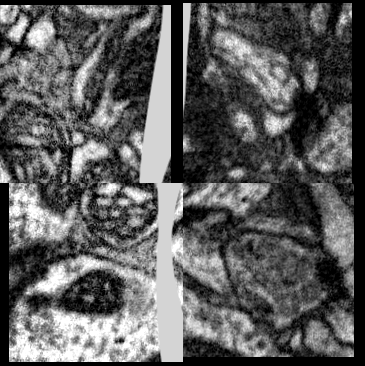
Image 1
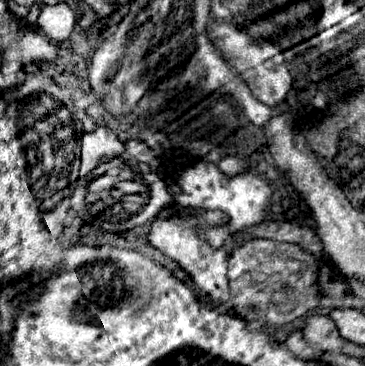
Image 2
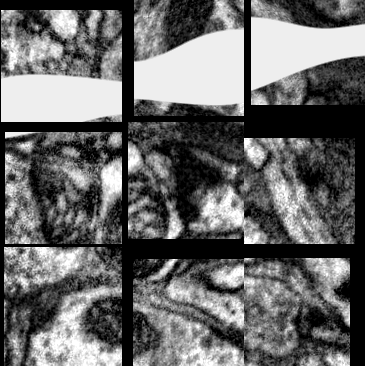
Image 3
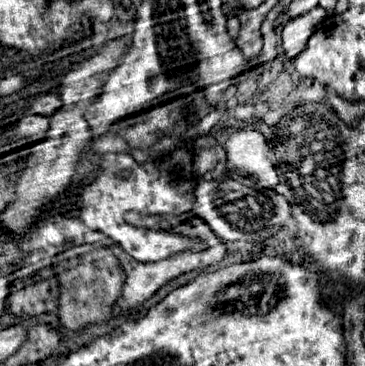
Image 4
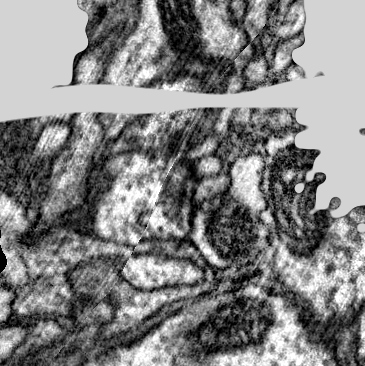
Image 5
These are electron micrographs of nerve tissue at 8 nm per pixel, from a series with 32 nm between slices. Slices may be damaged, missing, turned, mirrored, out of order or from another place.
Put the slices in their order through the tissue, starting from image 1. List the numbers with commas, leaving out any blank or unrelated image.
1, 2, 3, 4, 5

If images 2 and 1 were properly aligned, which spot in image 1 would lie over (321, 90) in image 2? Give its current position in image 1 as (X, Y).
(327, 100)

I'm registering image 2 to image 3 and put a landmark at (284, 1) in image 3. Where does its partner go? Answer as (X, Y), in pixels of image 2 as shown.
(272, 42)

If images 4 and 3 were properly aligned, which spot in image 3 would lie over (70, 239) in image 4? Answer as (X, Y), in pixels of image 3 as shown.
(278, 278)

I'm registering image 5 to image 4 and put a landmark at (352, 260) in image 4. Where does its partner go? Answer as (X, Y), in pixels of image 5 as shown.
(334, 286)

